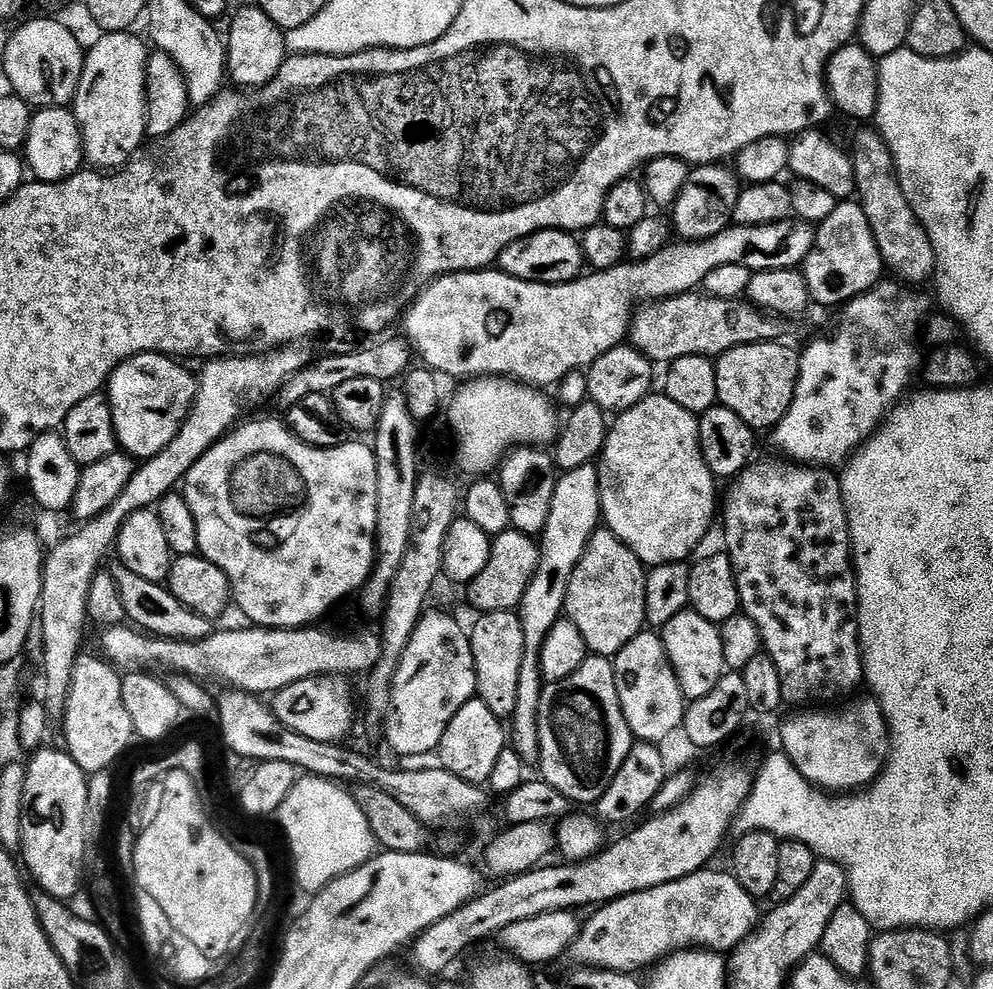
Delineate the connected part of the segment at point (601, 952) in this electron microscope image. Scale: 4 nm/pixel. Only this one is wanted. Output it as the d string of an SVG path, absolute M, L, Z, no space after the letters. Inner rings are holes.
M709 866L690 874L686 878L678 878L674 882L666 882L662 886L654 886L650 890L642 890L634 894L626 894L622 898L612 900L609 904L601 904L591 913L589 920L582 924L580 936L576 939L574 953L579 963L593 968L605 968L607 972L635 973L635 968L653 965L667 954L677 950L686 950L691 946L721 954L731 953L748 936L758 928L762 920L762 911L757 897L750 895L732 875L731 871L715 872Z

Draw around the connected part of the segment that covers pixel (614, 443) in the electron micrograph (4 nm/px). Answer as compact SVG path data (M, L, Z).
M649 394L646 399L638 402L630 410L619 413L607 429L604 446L598 455L598 471L600 474L600 511L603 523L645 566L678 564L687 561L689 559L687 556L703 542L704 535L707 534L708 527L712 524L712 514L715 510L717 513L718 510L718 496L716 500L718 480L717 477L712 475L712 471L706 466L706 462L700 453L699 419L693 413L682 410L682 406L678 406L678 402L674 402L670 397L663 394Z

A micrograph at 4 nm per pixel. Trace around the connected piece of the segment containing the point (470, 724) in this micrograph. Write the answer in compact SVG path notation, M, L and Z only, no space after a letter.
M473 698L466 702L466 706L462 706L462 710L458 710L458 714L454 714L454 718L450 718L450 726L446 726L446 734L442 734L438 749L438 764L466 782L484 786L489 783L494 766L505 747L505 721L496 716L494 710L486 706L486 702Z

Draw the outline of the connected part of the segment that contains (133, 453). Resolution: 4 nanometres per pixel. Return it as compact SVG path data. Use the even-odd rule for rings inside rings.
M143 352L140 356L124 360L108 378L106 395L112 405L117 445L137 461L149 460L167 446L187 416L192 399L196 397L197 377L193 373L191 376L180 364L183 363L177 362L171 356L161 356L158 352Z

